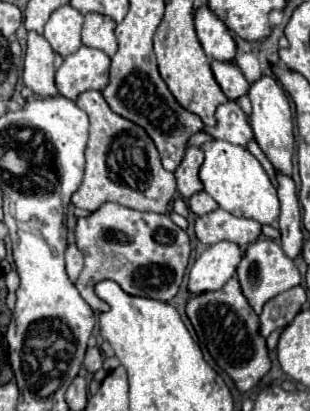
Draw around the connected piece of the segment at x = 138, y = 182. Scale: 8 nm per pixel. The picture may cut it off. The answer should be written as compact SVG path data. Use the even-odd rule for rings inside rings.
M84 91L76 99L76 105L88 113L90 117L90 139L86 145L86 173L80 189L72 195L72 203L80 209L96 211L100 205L112 201L136 211L152 211L152 213L166 213L170 201L176 193L176 179L174 173L166 171L160 163L160 155L156 151L154 141L148 137L148 133L114 113L102 91ZM132 149L142 149L148 163L148 175L146 167L136 167L132 161Z

